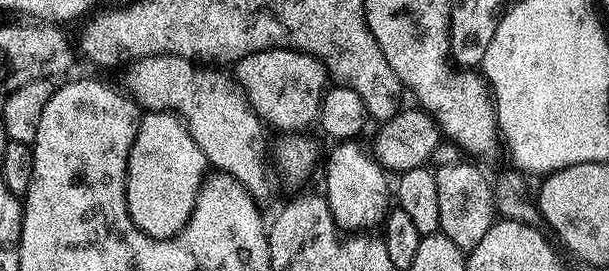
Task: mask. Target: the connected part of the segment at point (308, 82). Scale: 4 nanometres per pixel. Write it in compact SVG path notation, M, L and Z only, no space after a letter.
M273 47L245 55L233 64L233 82L244 96L250 110L256 112L263 124L294 131L306 129L317 120L322 97L328 87L326 67L316 57L303 51Z

